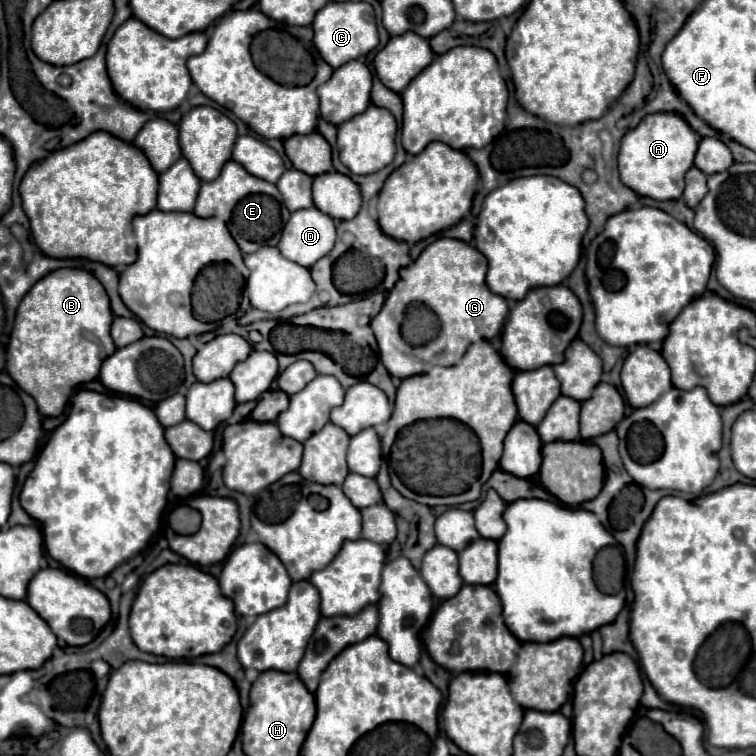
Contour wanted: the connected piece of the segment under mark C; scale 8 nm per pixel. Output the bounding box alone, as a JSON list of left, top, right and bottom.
[311,1,379,69]

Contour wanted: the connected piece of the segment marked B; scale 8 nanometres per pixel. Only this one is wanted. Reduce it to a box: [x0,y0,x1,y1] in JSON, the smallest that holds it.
[7,269,115,417]

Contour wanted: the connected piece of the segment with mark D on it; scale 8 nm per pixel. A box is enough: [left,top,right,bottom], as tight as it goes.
[277,207,335,269]

